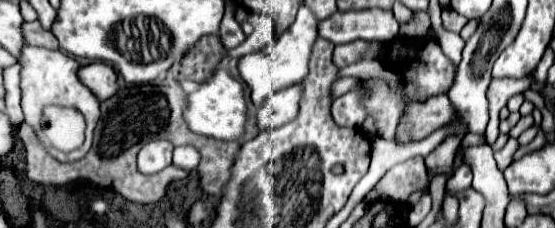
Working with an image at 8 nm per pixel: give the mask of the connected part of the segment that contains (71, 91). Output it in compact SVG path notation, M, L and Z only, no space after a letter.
M23 45L23 53L21 57L17 59L17 63L21 65L21 109L23 109L23 115L25 115L25 123L35 127L39 125L39 119L41 119L41 111L43 107L47 105L63 105L63 107L73 107L77 109L83 117L85 117L85 123L87 123L87 129L85 129L85 143L71 151L71 153L63 153L63 151L55 151L51 153L57 161L77 161L81 157L85 157L85 153L89 151L91 147L91 139L93 139L93 129L99 121L99 101L97 97L85 89L81 85L81 81L77 79L77 61L73 57L67 57L63 51L51 51L51 49L45 49L45 47L33 47L33 45Z

